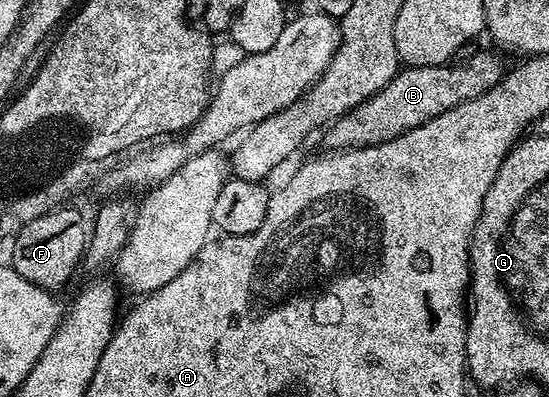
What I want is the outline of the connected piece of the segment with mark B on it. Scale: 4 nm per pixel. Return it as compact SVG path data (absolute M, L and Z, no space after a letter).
M481 49L473 57L456 62L454 65L404 66L392 77L389 85L385 85L385 89L381 89L361 105L346 111L344 115L334 120L333 126L326 132L328 141L335 149L373 147L409 129L417 129L417 125L425 125L425 121L433 121L433 117L441 117L441 113L465 101L473 101L473 97L481 97L481 93L493 89L493 85L497 85L505 74L503 59L498 55L500 52L495 51Z

